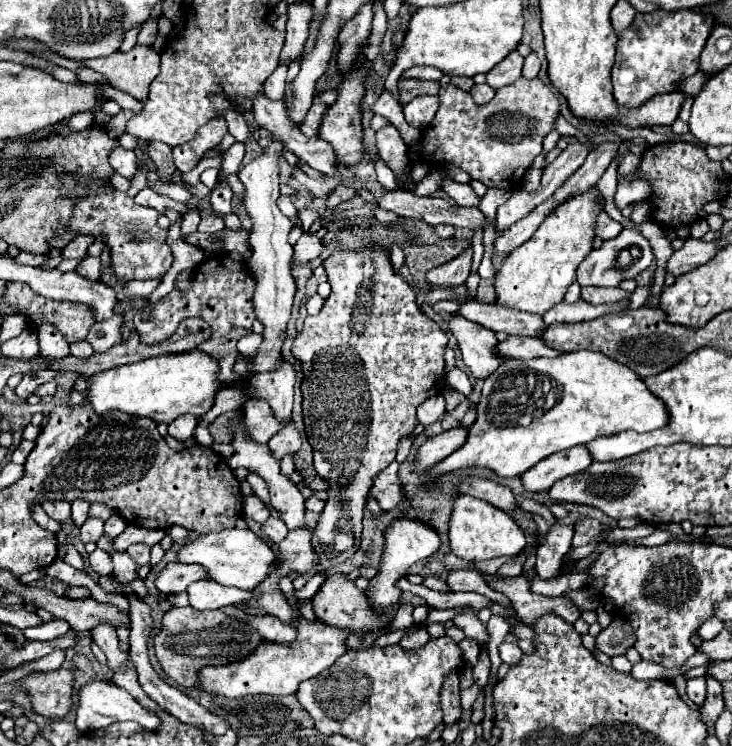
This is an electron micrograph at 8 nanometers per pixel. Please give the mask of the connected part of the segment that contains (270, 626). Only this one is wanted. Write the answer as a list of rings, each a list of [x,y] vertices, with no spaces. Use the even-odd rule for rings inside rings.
[[[233,605],[224,606],[221,608],[221,611],[248,623],[258,634],[262,634],[264,640],[290,644],[296,638],[296,628],[290,626],[290,624],[280,622],[280,618],[274,618],[274,616],[248,616],[248,614],[244,614],[243,611],[235,608]]]

